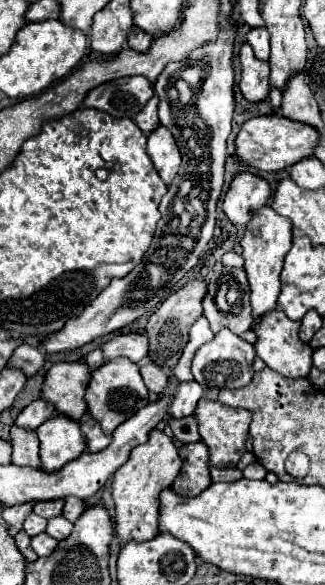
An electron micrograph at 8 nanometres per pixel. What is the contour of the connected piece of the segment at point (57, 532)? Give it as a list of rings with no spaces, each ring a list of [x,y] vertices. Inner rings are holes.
[[[63,515],[53,517],[53,519],[49,519],[49,523],[47,523],[47,533],[49,533],[53,539],[57,539],[57,541],[63,541],[65,537],[69,537],[71,531],[73,531],[73,523],[69,523]]]

